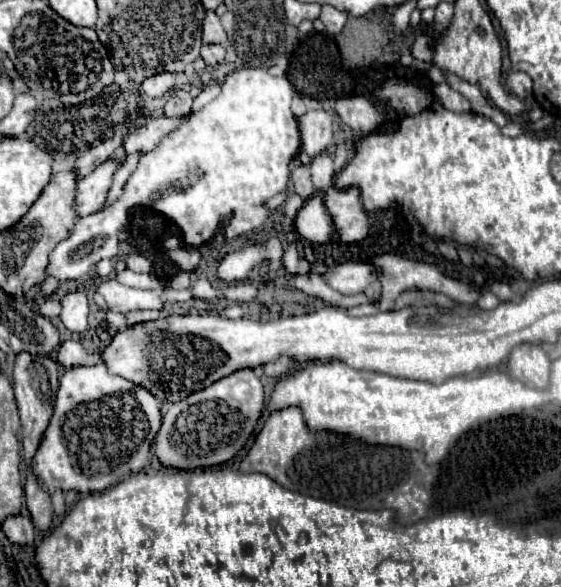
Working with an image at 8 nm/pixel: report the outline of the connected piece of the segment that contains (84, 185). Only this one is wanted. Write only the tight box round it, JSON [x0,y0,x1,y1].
[74,159,120,217]

